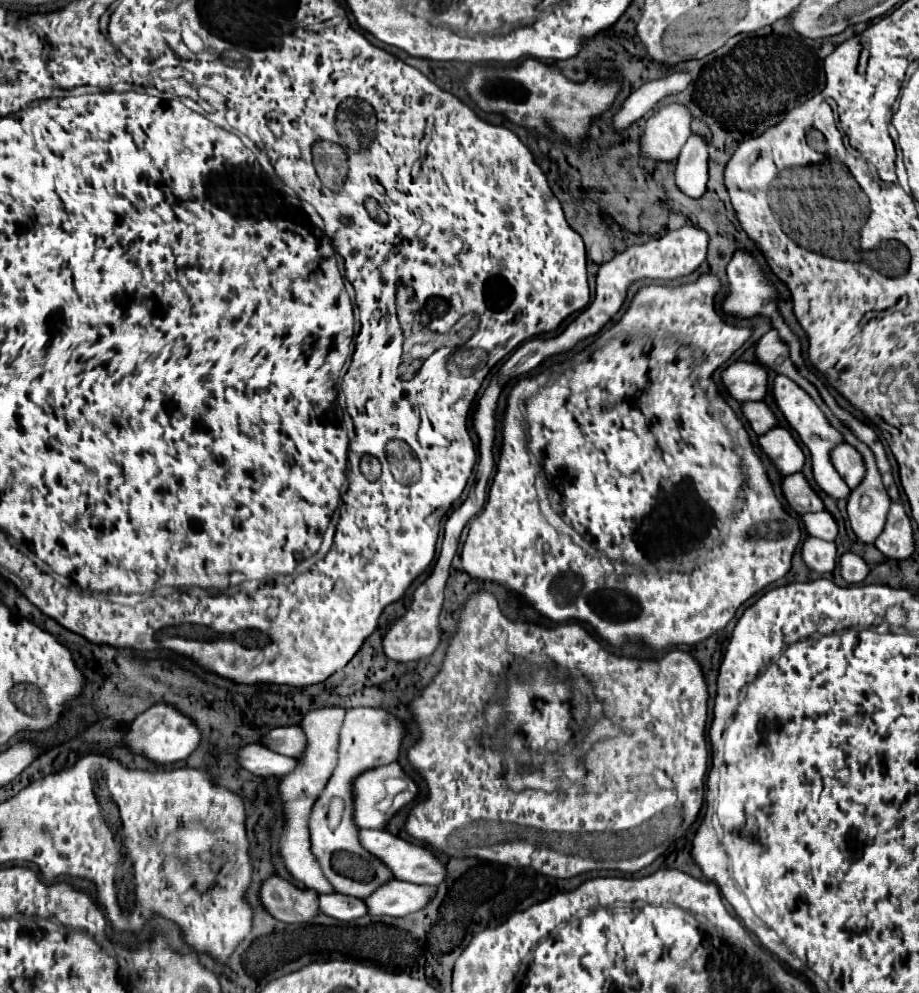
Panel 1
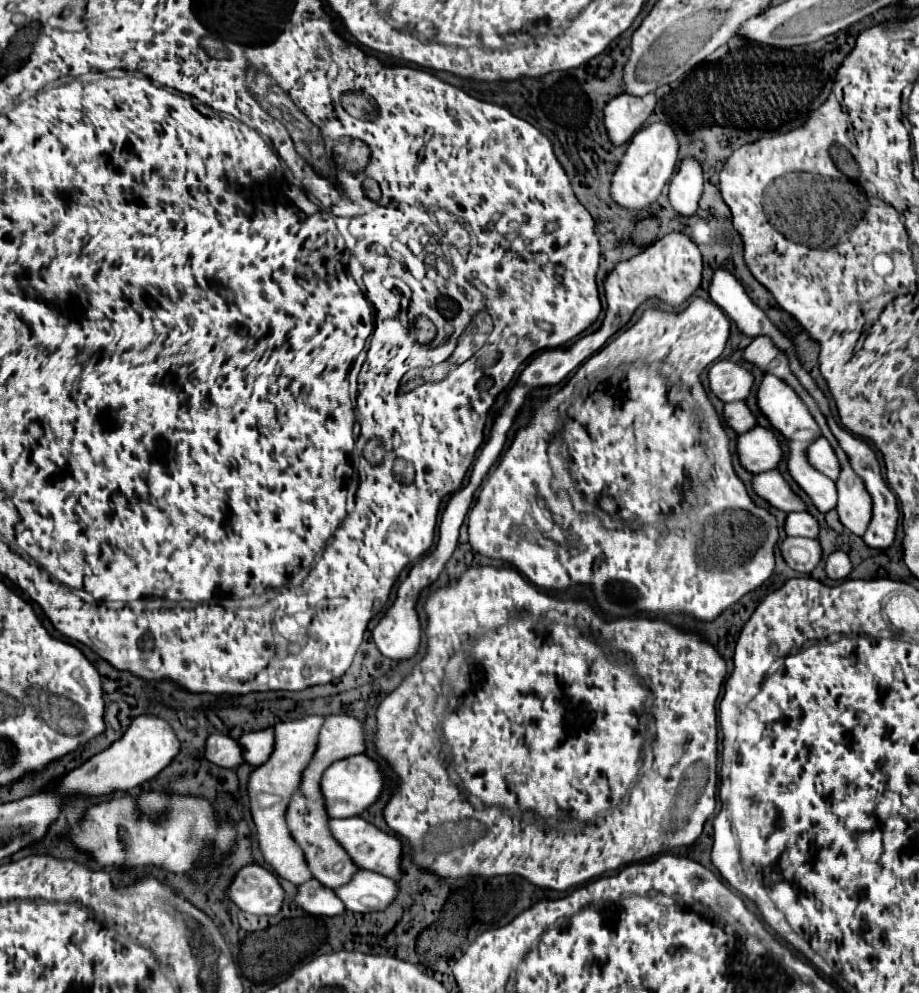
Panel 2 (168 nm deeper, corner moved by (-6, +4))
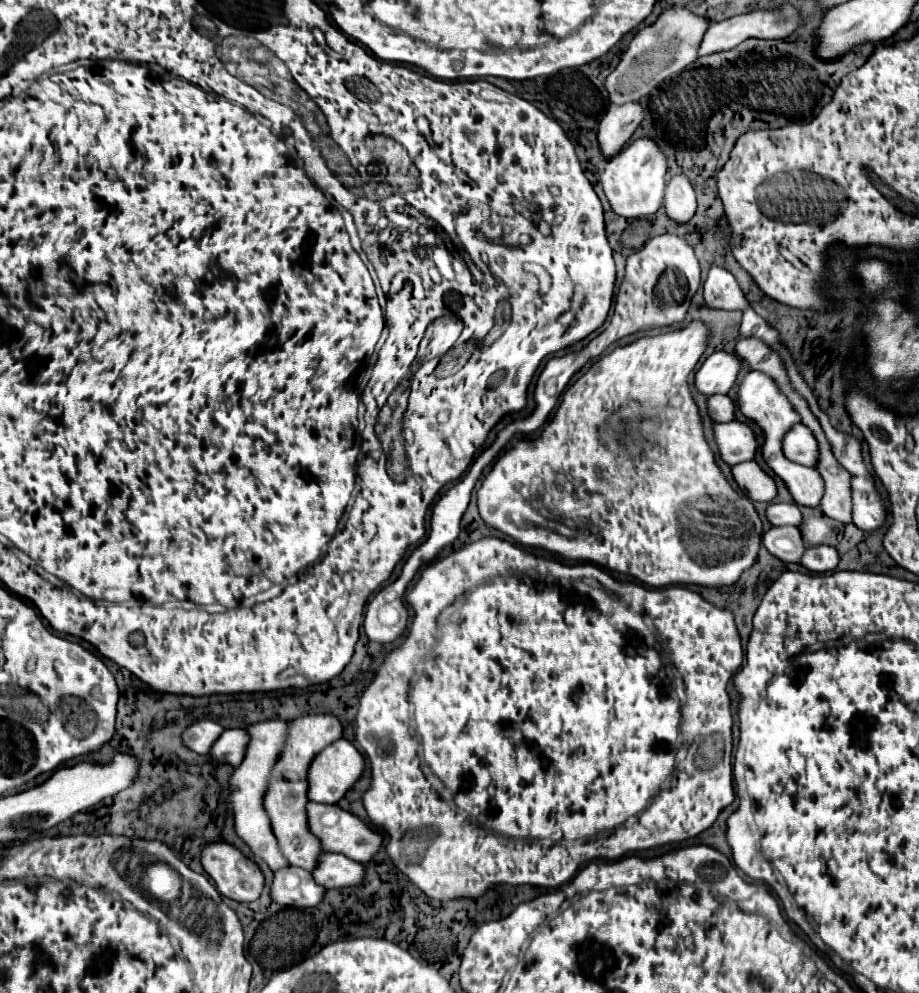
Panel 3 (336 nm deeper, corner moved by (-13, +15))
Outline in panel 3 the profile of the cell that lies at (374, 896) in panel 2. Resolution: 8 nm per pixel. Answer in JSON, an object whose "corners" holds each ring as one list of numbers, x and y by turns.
{"corners":[[320,853,312,877,326,889,354,887,364,881,364,865,338,853]]}

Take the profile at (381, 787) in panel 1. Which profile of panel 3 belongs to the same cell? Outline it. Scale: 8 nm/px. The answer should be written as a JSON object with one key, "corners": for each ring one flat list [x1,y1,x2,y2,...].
{"corners":[[340,739,340,741,330,743,312,759,312,763,306,771,308,799,314,803,328,803,328,805,338,803,346,795,346,791,358,781,362,771,364,771,364,759,350,741]]}

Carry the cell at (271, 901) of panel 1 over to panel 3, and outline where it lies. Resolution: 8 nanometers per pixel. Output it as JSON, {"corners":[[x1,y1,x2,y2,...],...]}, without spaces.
{"corners":[[208,843,202,847,200,863,224,897,246,903,260,897,264,885,262,871,236,847,228,843]]}

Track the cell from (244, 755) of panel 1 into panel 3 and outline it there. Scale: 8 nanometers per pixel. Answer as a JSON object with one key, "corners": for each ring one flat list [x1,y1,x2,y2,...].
{"corners":[[202,719,202,721,194,721,190,727,184,729,182,733,182,743,184,747,192,749,198,755,206,755,208,749,212,747,212,741,216,741,216,737,220,737,224,729,220,725,216,725,210,719]]}

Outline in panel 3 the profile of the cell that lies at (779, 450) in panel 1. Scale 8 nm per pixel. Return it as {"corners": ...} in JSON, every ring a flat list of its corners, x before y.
{"corners":[[730,421,714,423,714,441,720,453,720,459,728,465,738,465,750,461,756,453,756,437,750,425]]}

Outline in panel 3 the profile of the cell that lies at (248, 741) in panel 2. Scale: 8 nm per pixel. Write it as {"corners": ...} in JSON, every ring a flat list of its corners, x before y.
{"corners":[[226,729,212,745,210,759,216,763,240,765,244,757,244,749,248,745,248,733,244,729]]}

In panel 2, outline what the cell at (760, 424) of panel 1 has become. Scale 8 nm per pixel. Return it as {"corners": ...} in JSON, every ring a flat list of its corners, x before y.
{"corners":[[731,402,725,404,725,422,739,434,749,432,753,426,757,426,757,416,747,408,745,402]]}

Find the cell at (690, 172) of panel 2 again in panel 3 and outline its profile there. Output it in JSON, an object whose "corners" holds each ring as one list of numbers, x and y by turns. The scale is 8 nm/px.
{"corners":[[684,175,674,177,666,185,664,211,678,225,688,223,692,219,692,215,696,213,696,195,694,195,694,189,692,189,688,177,684,177]]}

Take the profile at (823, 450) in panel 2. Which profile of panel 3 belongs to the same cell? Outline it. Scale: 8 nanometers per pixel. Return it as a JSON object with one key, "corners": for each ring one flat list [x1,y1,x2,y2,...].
{"corners":[[800,423,792,425,782,439,782,453,786,459,794,463,814,467,816,465,816,441,810,429]]}

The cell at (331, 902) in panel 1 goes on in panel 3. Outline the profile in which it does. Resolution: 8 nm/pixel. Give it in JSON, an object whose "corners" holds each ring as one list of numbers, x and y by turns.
{"corners":[[282,867,274,873,270,885,270,899,278,905,308,909,316,907,322,901,324,889,312,881,310,871,296,867]]}

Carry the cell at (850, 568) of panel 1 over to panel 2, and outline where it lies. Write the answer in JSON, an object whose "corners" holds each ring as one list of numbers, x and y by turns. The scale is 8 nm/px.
{"corners":[[837,550,827,558,827,576,833,580,841,580,847,578,853,572,853,562,849,558,849,554]]}

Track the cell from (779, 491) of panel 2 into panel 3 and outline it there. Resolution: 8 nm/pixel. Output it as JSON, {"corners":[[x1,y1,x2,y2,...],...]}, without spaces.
{"corners":[[746,461,746,463,738,463,730,469,736,485,748,495,752,497,752,501,764,501,770,503,776,497,776,485,774,479,768,477,758,463,754,461]]}

